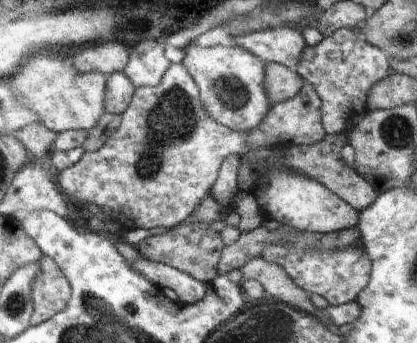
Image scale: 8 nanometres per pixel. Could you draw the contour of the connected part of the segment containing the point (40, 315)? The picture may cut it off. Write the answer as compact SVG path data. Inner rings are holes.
M43 255L40 273L37 273L36 281L32 282L34 312L30 326L41 324L63 310L71 295L69 281L61 269L50 256Z

